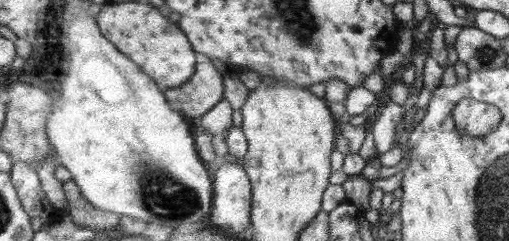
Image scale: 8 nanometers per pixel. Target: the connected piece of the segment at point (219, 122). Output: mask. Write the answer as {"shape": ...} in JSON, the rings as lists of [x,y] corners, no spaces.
{"shape":[[[223,97],[218,104],[215,104],[212,109],[196,121],[197,128],[202,128],[211,134],[213,149],[218,156],[223,157],[229,153],[226,135],[233,126],[232,113],[232,106]]]}

